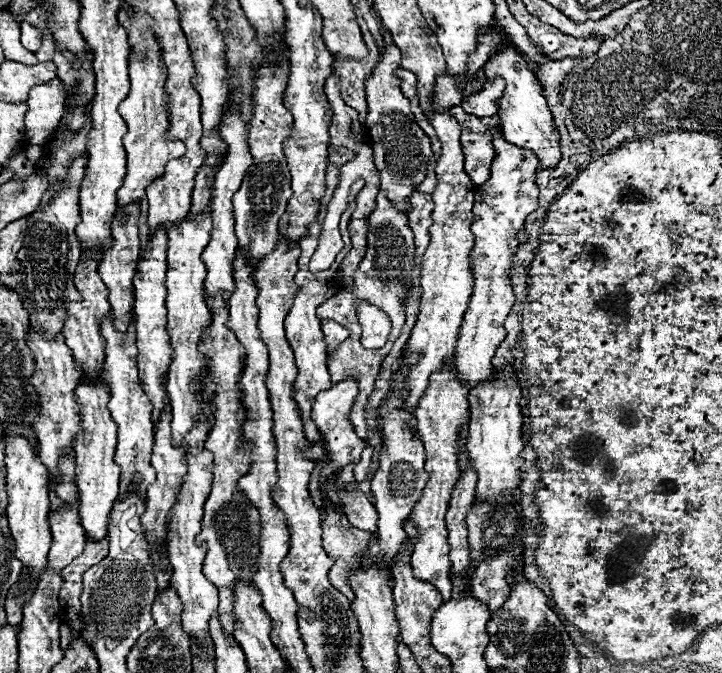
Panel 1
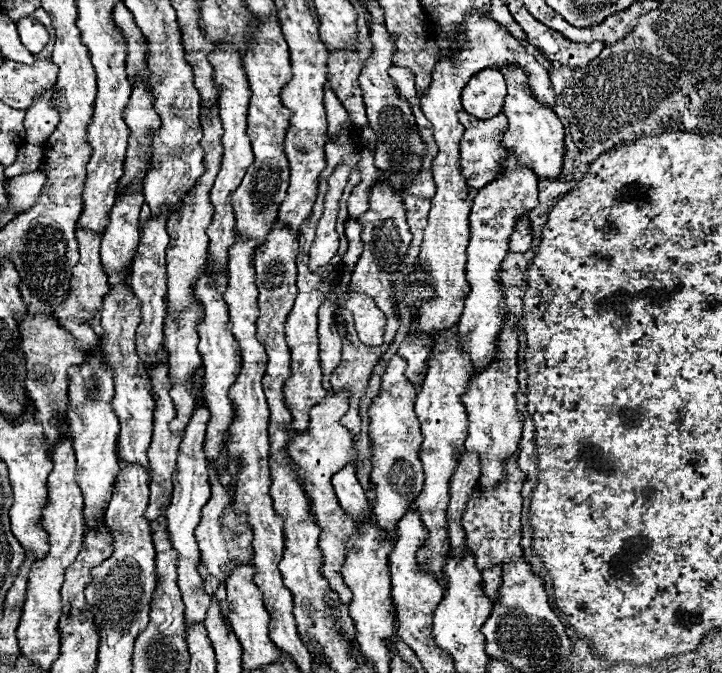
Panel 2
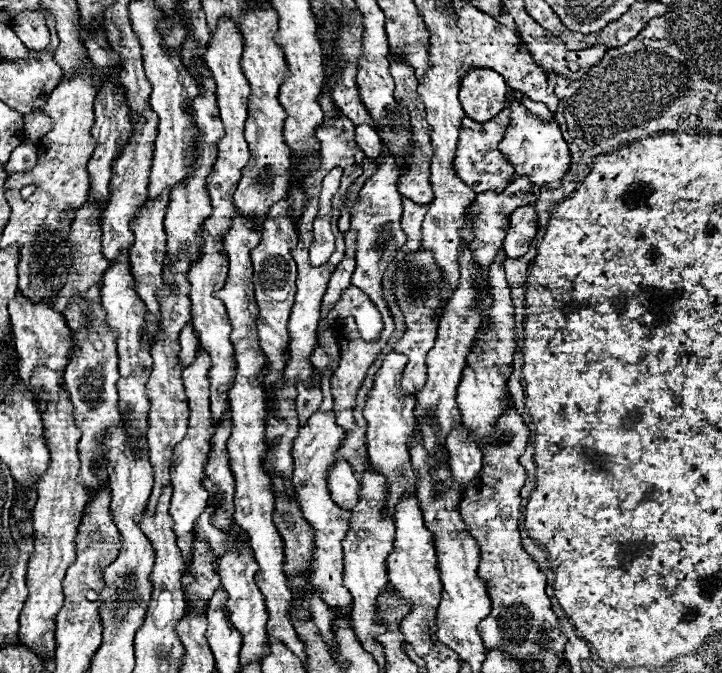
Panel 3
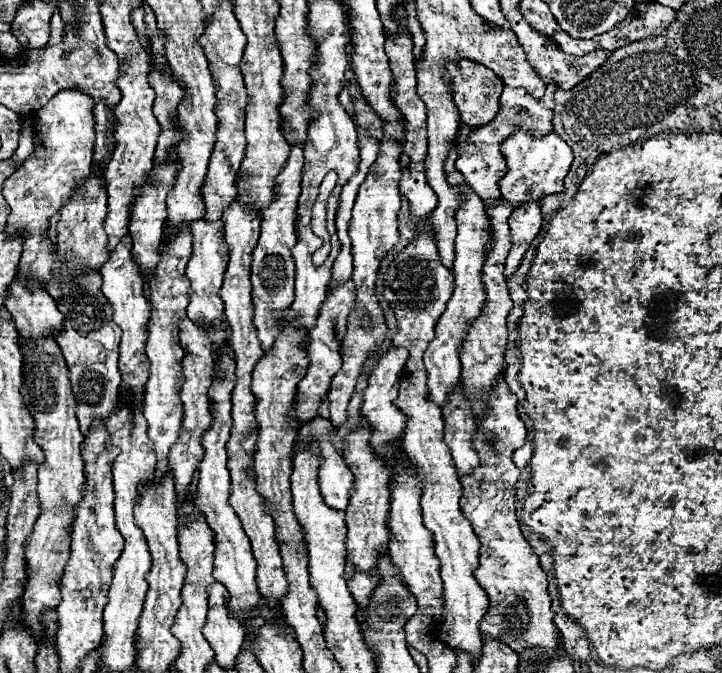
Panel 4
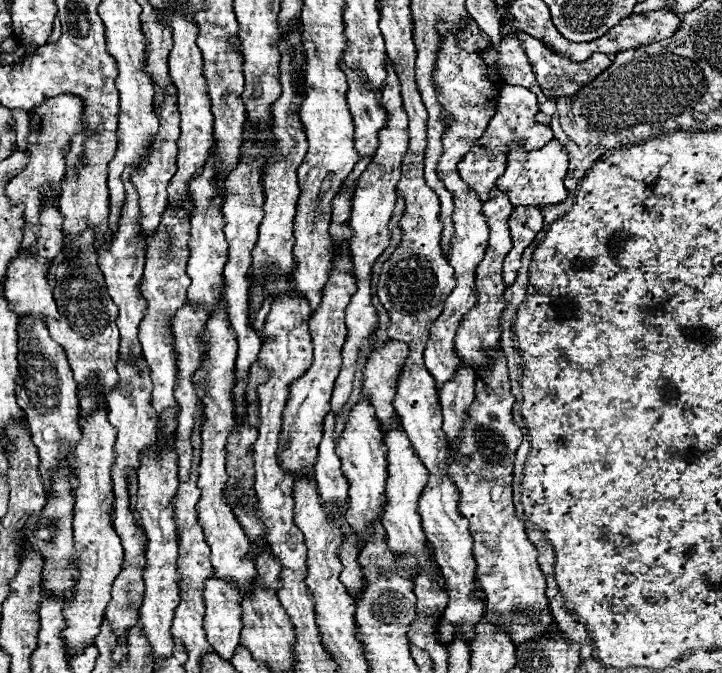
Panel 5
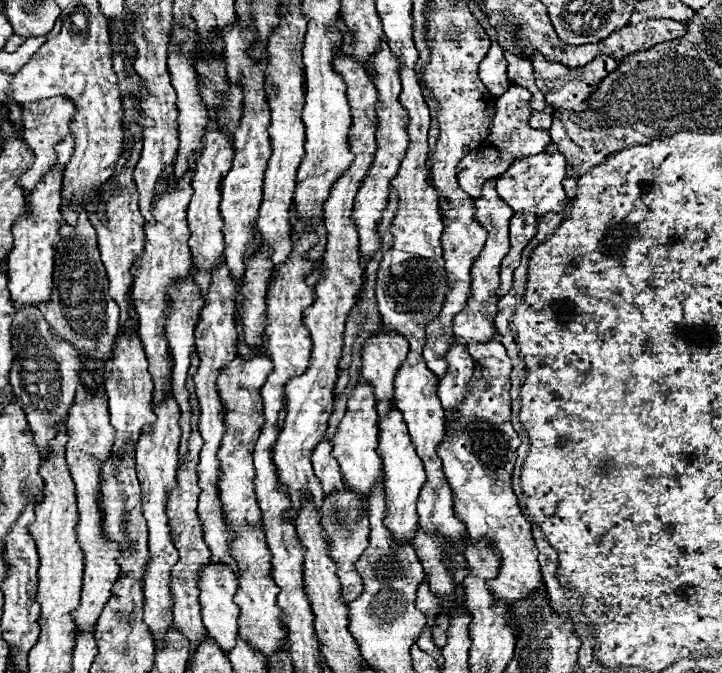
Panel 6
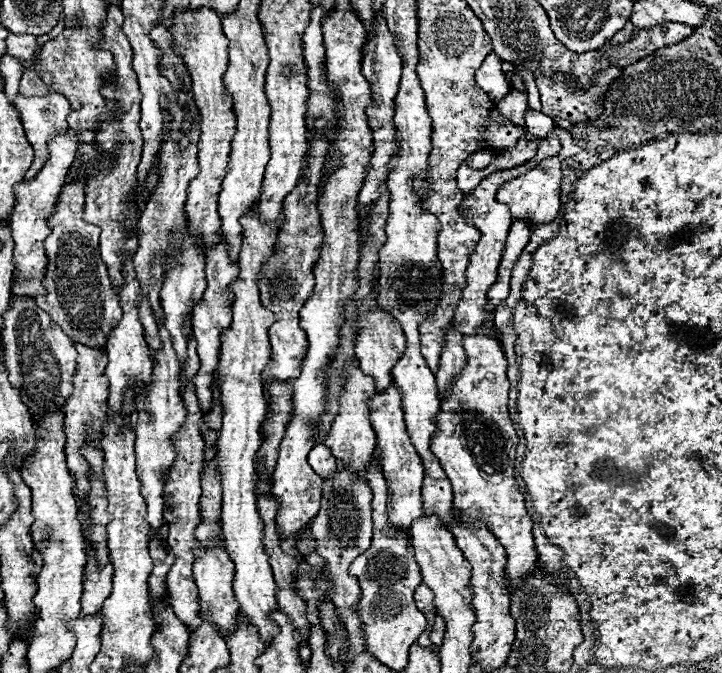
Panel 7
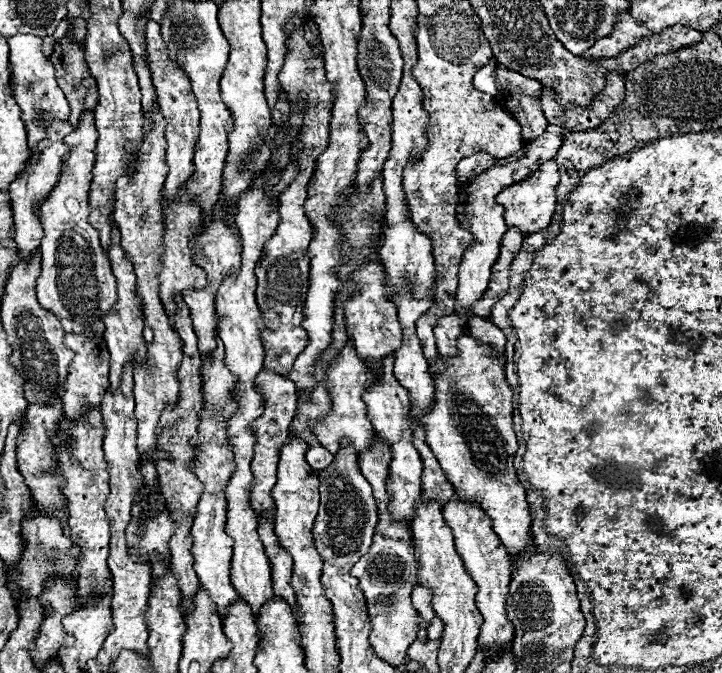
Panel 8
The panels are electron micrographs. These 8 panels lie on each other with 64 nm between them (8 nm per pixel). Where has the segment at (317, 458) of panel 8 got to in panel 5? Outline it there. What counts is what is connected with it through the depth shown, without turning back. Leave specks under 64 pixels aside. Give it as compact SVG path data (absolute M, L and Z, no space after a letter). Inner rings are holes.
M334 416L324 420L324 436L318 446L318 460L314 464L314 478L324 502L344 504L348 498L348 480L340 470L340 458L334 452Z

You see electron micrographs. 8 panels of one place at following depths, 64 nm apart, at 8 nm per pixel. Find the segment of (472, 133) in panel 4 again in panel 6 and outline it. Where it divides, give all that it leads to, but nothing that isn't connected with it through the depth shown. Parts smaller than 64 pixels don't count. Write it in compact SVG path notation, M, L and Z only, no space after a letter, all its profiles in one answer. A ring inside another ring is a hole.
M510 86L498 98L498 110L492 120L492 132L488 134L488 138L480 144L480 148L472 150L458 164L458 182L460 182L462 190L468 192L472 198L480 198L484 182L498 178L502 172L506 172L508 166L512 164L512 160L522 158L522 156L530 156L530 154L538 154L540 150L544 150L552 142L548 130L536 130L536 128L528 126L528 118L532 114L530 100L532 100L532 94L526 88Z

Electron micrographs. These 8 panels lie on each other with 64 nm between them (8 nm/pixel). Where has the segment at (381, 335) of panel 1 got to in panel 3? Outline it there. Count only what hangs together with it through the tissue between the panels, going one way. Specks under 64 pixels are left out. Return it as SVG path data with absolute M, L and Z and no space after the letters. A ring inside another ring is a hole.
M350 286L342 292L340 300L336 302L336 306L328 314L326 324L332 330L340 330L340 322L346 316L356 318L356 326L358 326L358 330L366 342L376 340L380 336L382 316L376 310L376 306L372 304L372 300L362 290L358 290L356 286Z

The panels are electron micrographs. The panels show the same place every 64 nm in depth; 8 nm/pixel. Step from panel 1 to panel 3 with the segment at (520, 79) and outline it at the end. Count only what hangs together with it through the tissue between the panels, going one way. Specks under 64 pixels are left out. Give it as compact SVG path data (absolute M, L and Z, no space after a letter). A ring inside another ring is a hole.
M512 98L510 100L510 126L504 134L504 138L500 140L498 148L506 154L508 162L514 166L514 176L528 176L532 180L532 190L540 192L542 186L550 186L550 188L560 188L562 176L568 170L570 164L570 150L566 140L562 138L562 130L560 124L556 122L556 118L550 118L548 122L540 120L540 116L528 112L528 108L520 102L520 98Z

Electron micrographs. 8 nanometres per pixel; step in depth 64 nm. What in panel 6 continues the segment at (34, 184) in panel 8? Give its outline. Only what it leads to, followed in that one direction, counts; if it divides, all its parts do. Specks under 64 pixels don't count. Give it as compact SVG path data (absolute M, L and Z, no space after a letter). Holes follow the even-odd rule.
M68 136L64 142L56 146L58 152L58 166L44 176L42 182L36 184L32 196L30 196L30 212L20 218L20 222L14 224L14 250L8 256L8 290L10 300L16 310L22 310L24 306L38 306L40 302L50 302L52 294L52 268L54 268L54 244L58 242L58 228L64 220L60 212L62 202L62 170L68 164L74 150L74 138Z

